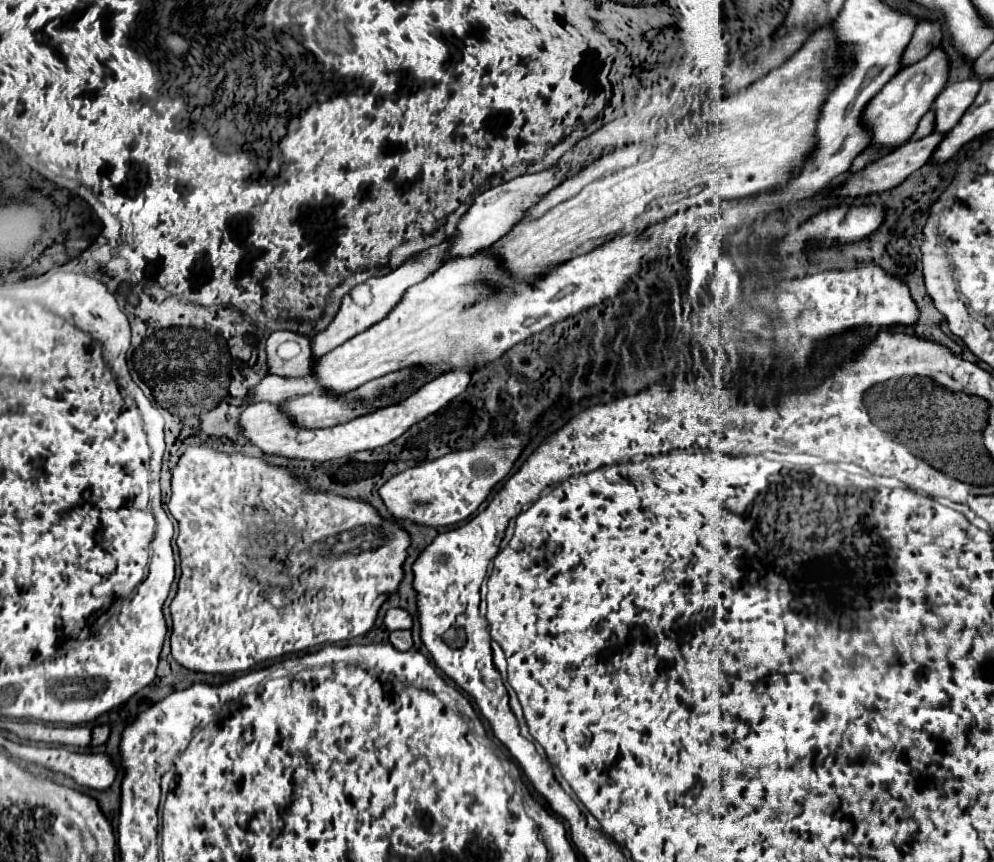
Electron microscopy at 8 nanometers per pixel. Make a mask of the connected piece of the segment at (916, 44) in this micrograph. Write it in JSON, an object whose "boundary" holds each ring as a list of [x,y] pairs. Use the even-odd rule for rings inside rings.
{"boundary":[[[929,20],[919,22],[913,32],[913,38],[909,40],[909,46],[905,48],[901,56],[901,68],[911,66],[919,62],[921,58],[925,58],[931,52],[933,44],[939,44],[941,38],[943,38],[943,30],[939,22],[929,22]]]}

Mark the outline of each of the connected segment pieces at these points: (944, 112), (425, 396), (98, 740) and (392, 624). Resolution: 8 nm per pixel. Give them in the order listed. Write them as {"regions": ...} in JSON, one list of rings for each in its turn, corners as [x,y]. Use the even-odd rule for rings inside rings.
{"regions":[[[[963,80],[947,86],[935,100],[935,132],[943,134],[957,124],[965,110],[973,104],[977,90],[977,80]]],[[[463,370],[447,372],[447,374],[441,374],[439,378],[431,380],[429,384],[425,384],[421,388],[421,392],[417,392],[415,396],[399,402],[393,408],[381,408],[373,414],[355,418],[351,422],[337,424],[333,428],[319,428],[319,430],[305,430],[305,428],[299,428],[299,426],[293,426],[289,416],[275,404],[269,404],[269,402],[251,404],[241,412],[239,428],[241,428],[241,436],[249,444],[257,446],[263,454],[283,456],[283,458],[291,458],[291,460],[311,460],[311,462],[337,460],[337,458],[343,458],[343,456],[353,454],[353,452],[375,450],[379,446],[385,446],[385,444],[393,442],[403,432],[407,432],[413,424],[417,424],[423,418],[427,418],[427,416],[439,412],[441,408],[445,408],[453,398],[457,398],[467,388],[469,380],[471,380],[469,372],[467,374]]],[[[95,726],[91,730],[91,744],[89,746],[99,746],[99,744],[105,744],[107,738],[109,738],[109,726]]],[[[389,608],[385,612],[385,618],[383,618],[387,630],[409,630],[411,628],[411,616],[401,610],[401,608]]]]}

